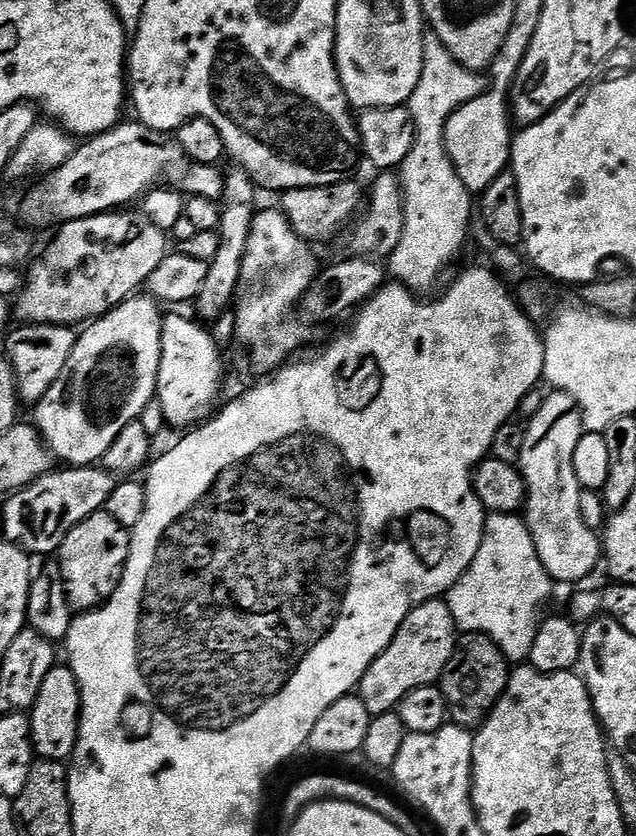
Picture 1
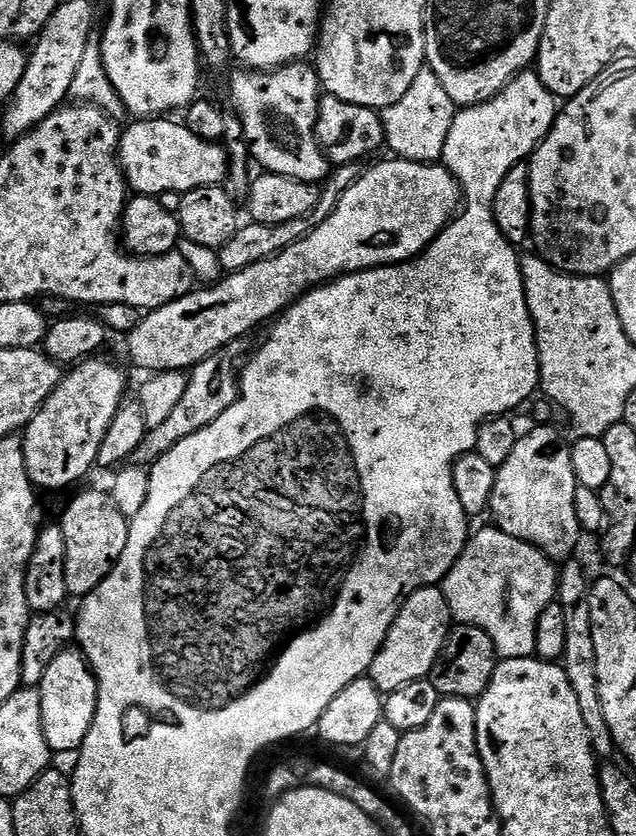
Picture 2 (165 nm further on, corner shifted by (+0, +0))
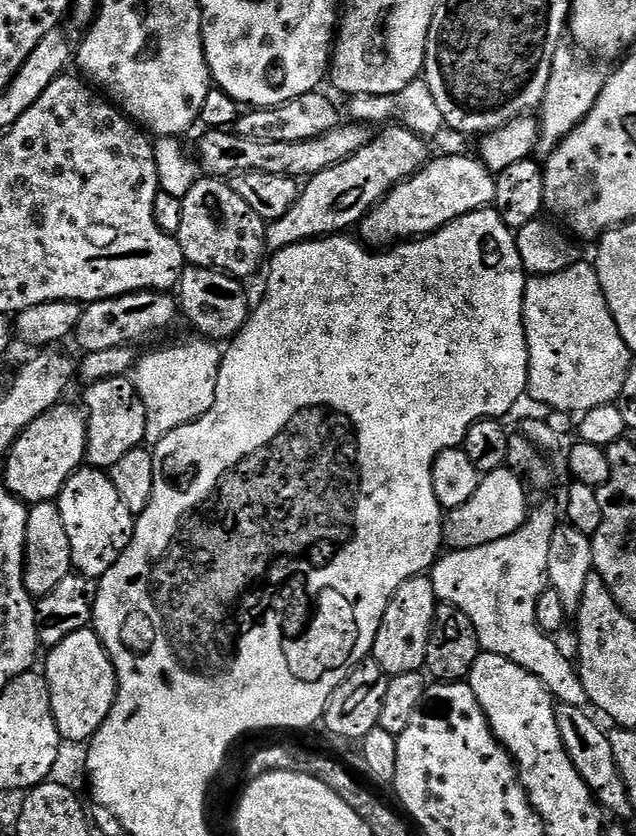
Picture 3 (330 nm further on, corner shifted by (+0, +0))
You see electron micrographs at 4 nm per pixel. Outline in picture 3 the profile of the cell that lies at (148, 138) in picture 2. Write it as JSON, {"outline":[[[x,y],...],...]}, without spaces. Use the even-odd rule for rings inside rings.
{"outline":[[[341,122],[334,130],[302,142],[266,142],[242,138],[232,130],[208,130],[203,134],[205,136],[200,140],[198,164],[209,177],[231,178],[239,172],[261,172],[307,178],[362,150],[362,146],[366,146],[370,139],[370,128],[364,122]]]}

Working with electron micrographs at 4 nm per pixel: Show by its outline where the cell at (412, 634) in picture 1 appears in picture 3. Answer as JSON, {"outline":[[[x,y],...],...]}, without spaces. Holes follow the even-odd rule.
{"outline":[[[428,574],[402,582],[402,586],[398,586],[398,590],[390,598],[370,653],[371,659],[376,660],[378,666],[382,666],[389,678],[398,674],[419,672],[427,665],[428,639],[432,633],[437,603],[432,578]]]}

